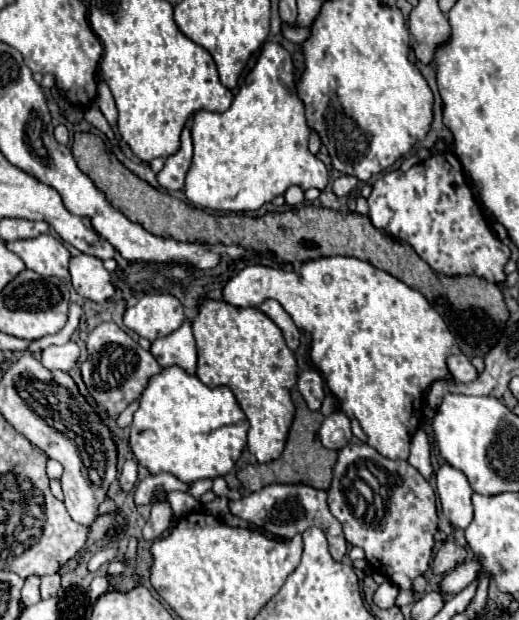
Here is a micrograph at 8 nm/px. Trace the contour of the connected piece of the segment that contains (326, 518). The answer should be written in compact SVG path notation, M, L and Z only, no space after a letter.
M268 484L258 492L252 492L236 502L230 502L230 512L236 514L238 518L274 534L280 538L294 538L296 534L304 532L310 526L318 526L324 530L330 546L330 554L334 560L342 560L342 556L348 552L348 544L342 538L342 526L330 514L328 504L326 504L326 492L312 488L308 484Z

